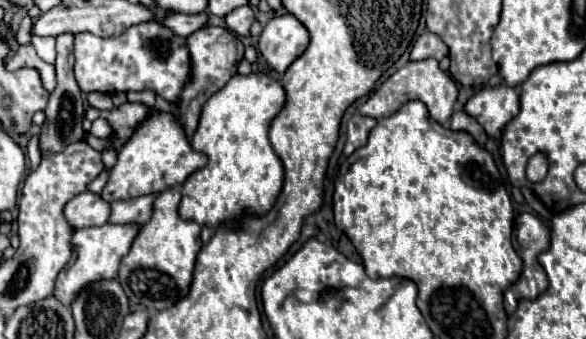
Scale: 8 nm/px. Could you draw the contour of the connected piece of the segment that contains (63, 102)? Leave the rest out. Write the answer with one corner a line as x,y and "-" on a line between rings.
62,33
56,37
56,79
58,85
50,95
48,107
46,107
46,123
42,125
40,131
40,147
42,151
48,149
64,149
70,143
76,143
80,139
84,139
84,129
82,129
82,119
84,119
84,101
80,95
80,87
76,85
74,73
72,73
72,65
74,65
74,35
72,33

